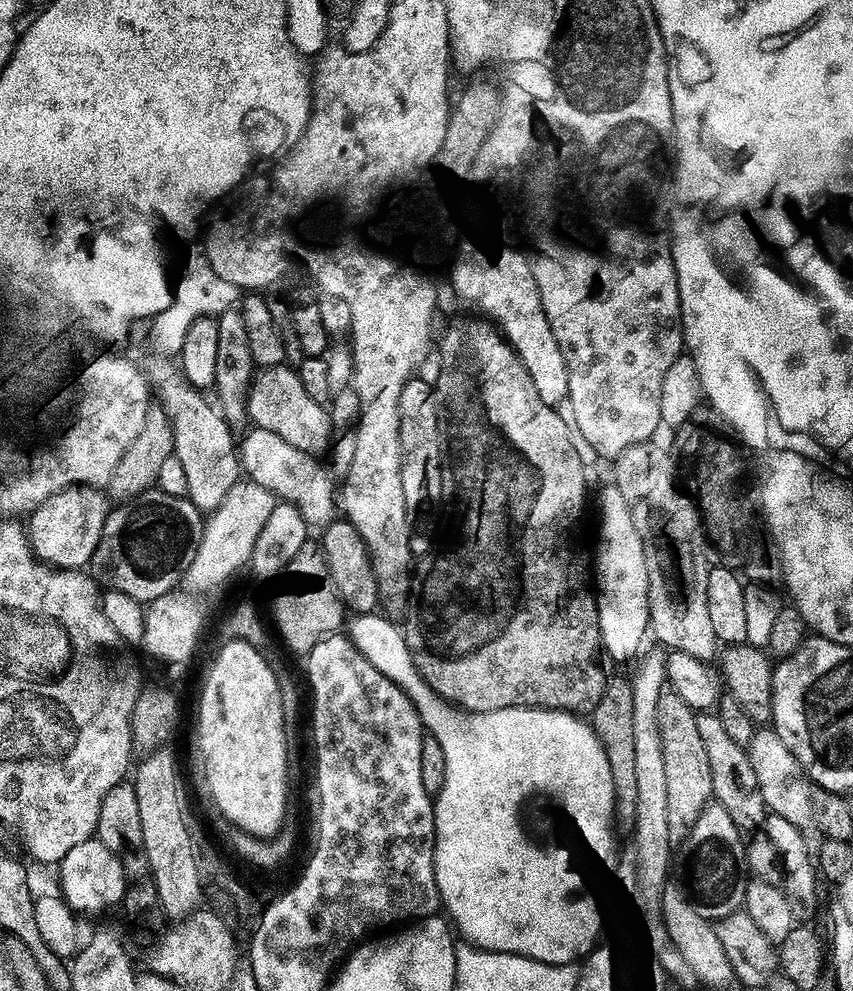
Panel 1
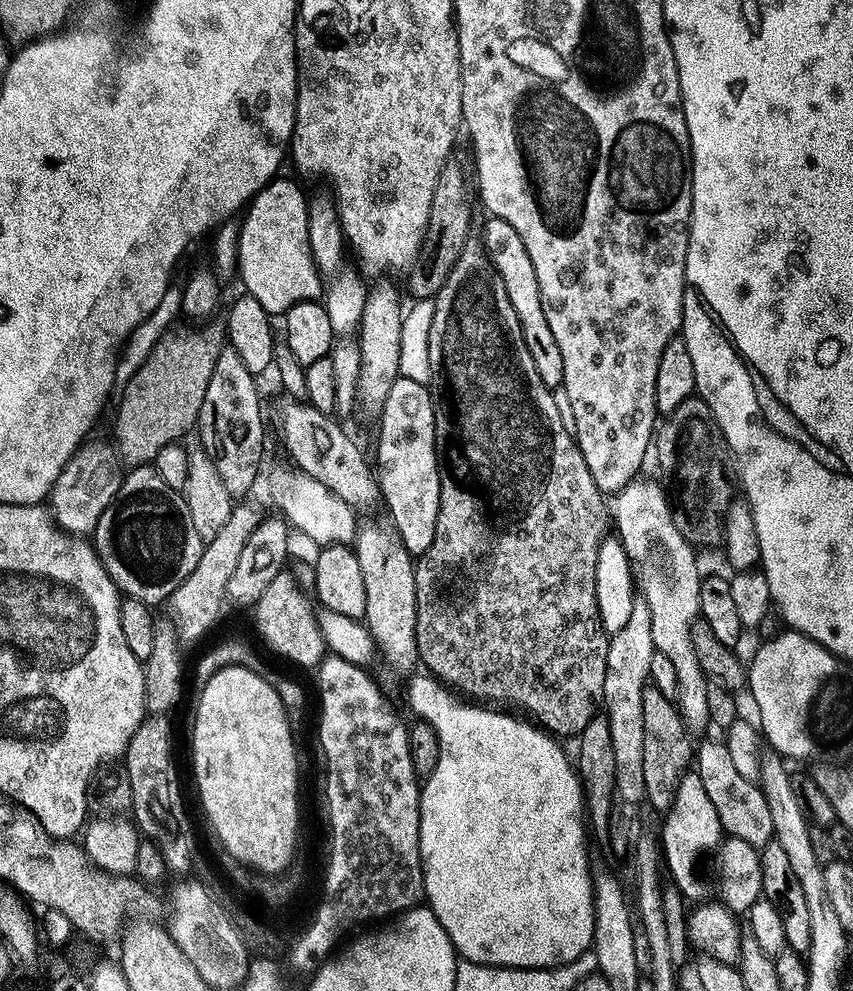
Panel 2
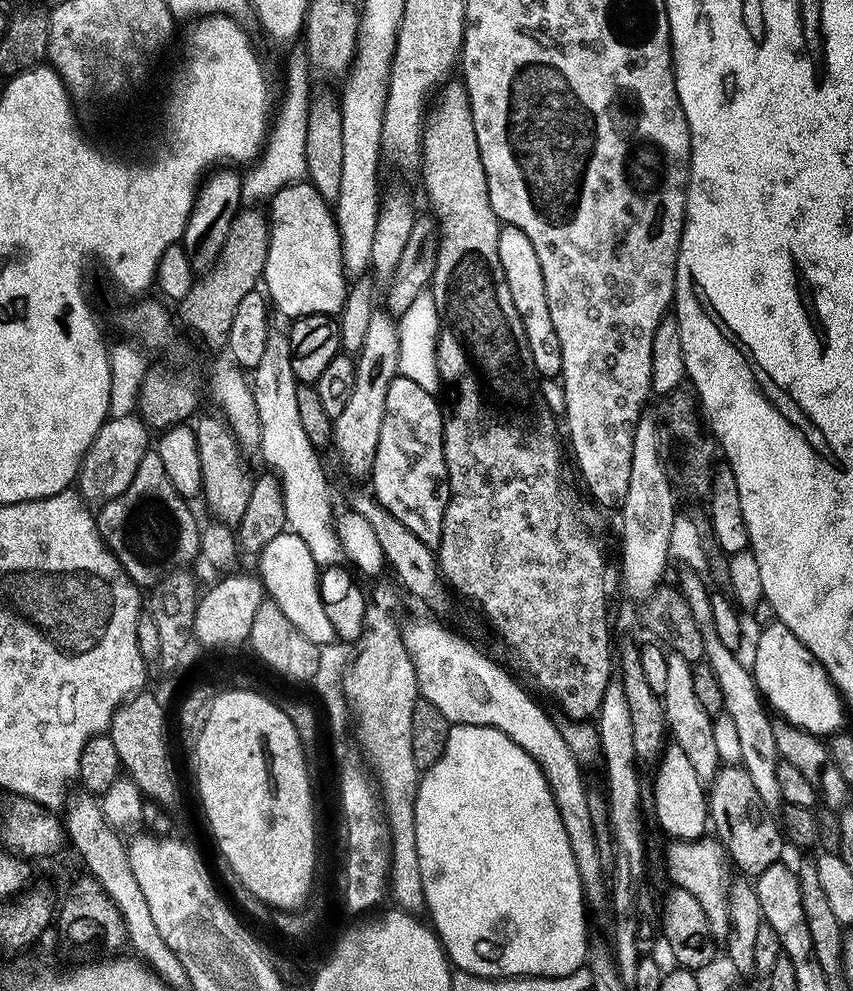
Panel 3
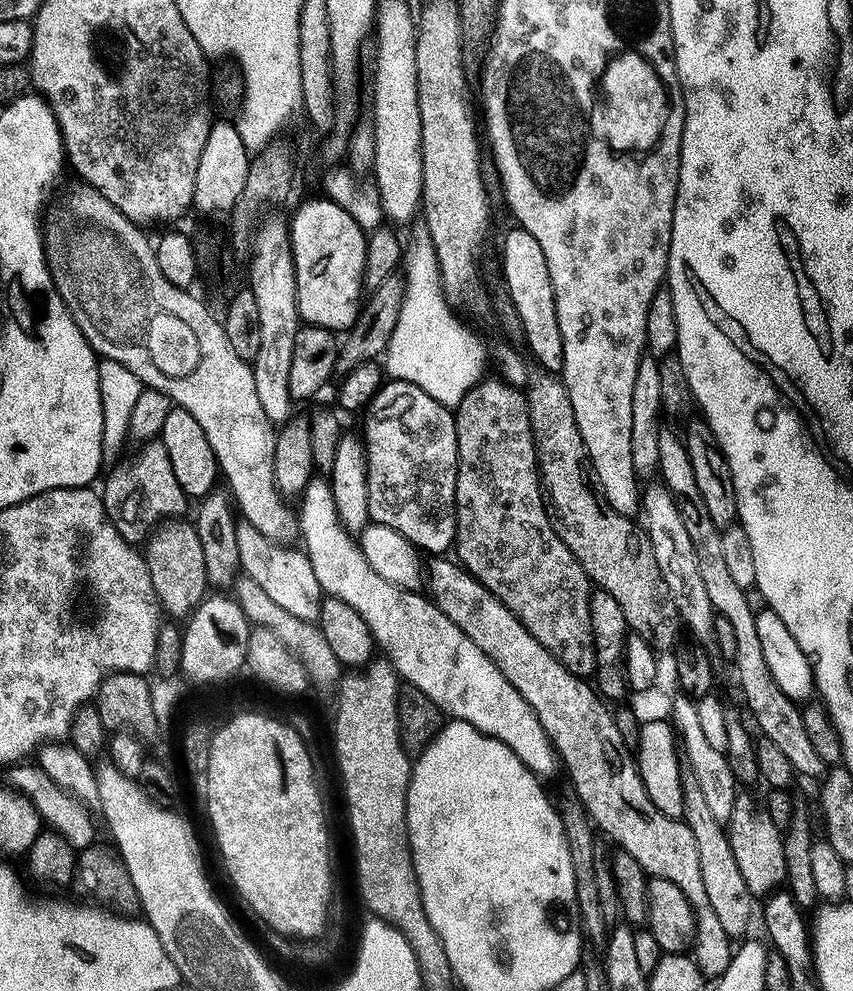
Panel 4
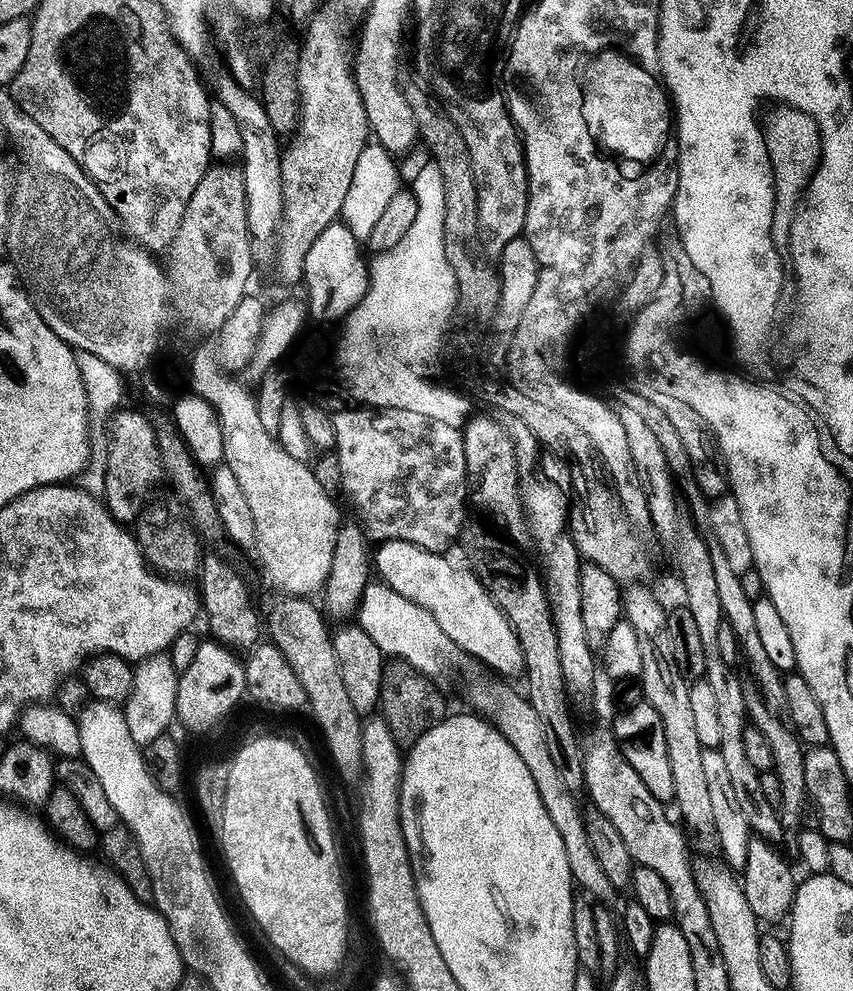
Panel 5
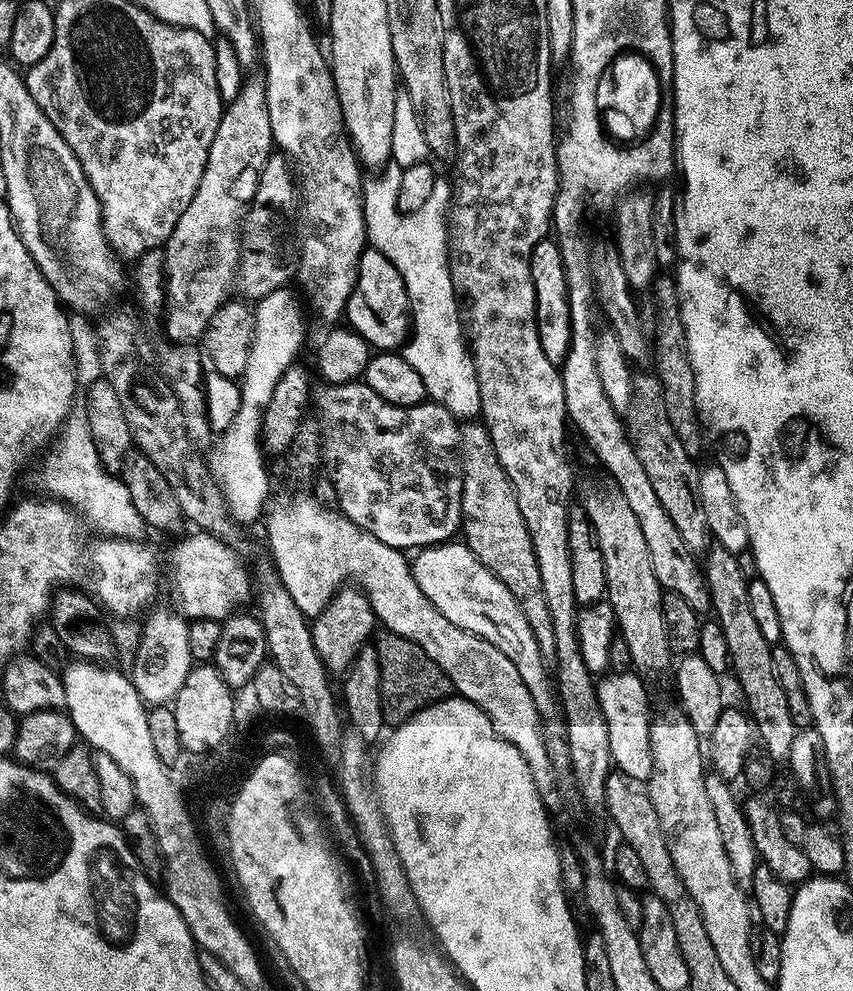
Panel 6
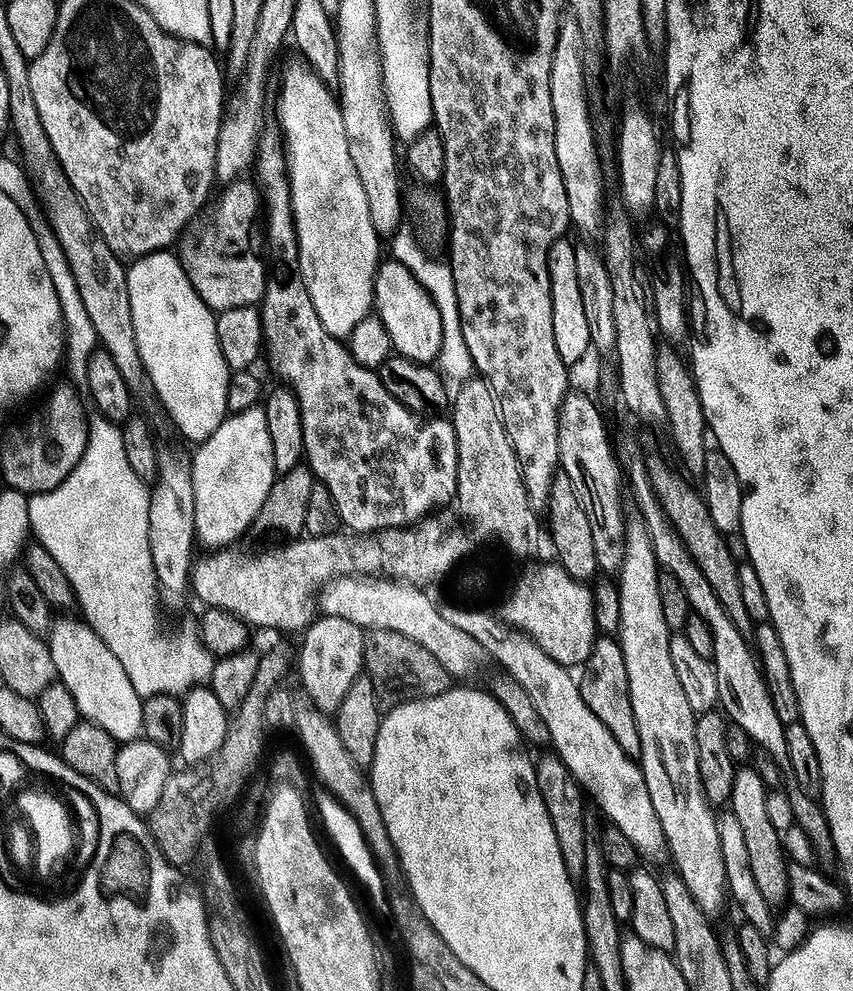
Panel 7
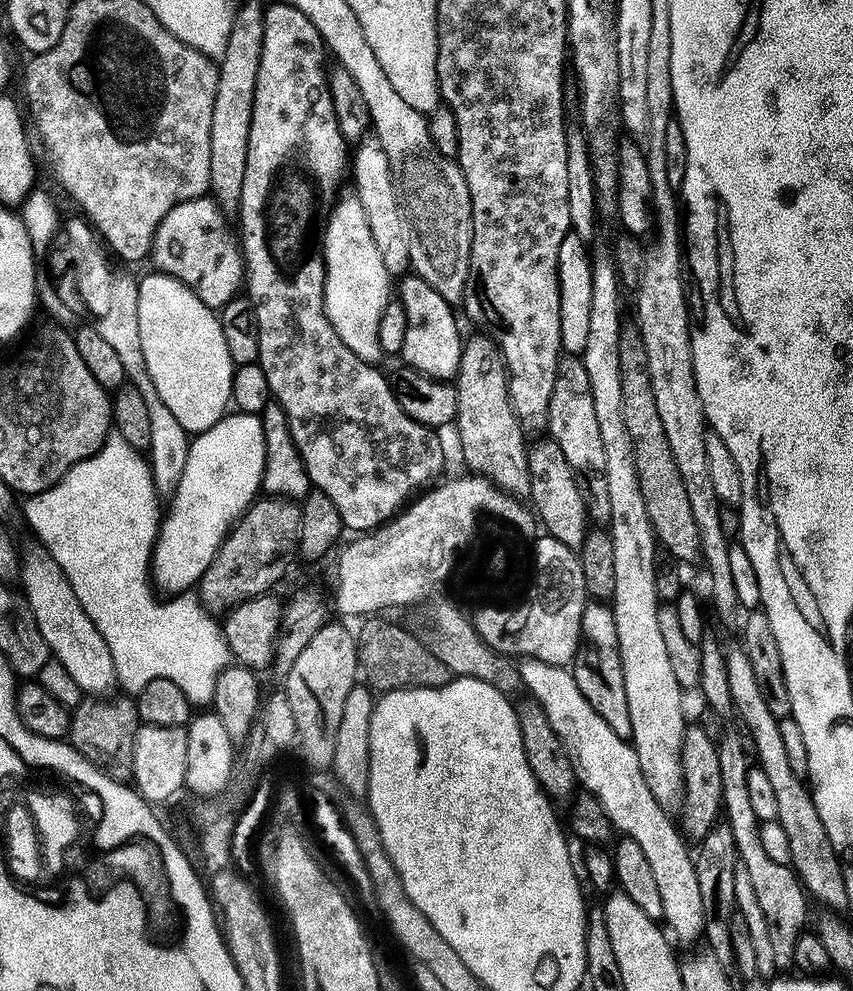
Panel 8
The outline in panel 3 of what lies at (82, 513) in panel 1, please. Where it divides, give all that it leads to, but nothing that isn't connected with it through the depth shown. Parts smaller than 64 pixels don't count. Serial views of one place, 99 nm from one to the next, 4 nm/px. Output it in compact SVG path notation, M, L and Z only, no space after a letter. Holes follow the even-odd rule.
M130 413L122 418L106 420L83 456L77 476L76 488L85 501L101 504L125 492L138 466L143 464L150 450L150 430L139 415Z

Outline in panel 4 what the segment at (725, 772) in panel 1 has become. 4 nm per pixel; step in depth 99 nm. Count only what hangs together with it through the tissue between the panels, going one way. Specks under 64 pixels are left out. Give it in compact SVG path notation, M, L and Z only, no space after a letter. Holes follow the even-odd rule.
M741 791L734 802L734 810L730 810L730 818L726 825L730 850L734 850L734 859L738 861L738 870L746 887L754 898L767 898L777 891L786 881L786 850L784 849L784 832L774 826L773 819L765 805L755 800L750 793Z

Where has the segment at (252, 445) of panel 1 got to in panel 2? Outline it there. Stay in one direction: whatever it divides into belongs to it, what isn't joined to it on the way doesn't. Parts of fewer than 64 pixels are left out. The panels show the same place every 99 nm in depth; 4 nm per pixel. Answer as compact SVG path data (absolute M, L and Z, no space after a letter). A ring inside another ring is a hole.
M299 470L291 471L276 472L268 480L269 486L272 487L273 502L284 511L283 519L295 531L297 528L306 539L313 540L316 546L351 545L355 541L358 527L358 516L353 508L328 490L326 486L322 486L321 482L308 477L306 473Z

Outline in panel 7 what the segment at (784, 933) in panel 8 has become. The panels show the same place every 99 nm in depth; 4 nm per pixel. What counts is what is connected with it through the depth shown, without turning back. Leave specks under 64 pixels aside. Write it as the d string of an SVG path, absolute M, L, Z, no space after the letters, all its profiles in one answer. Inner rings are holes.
M741 765L735 774L734 786L728 803L729 811L735 814L742 827L746 850L749 851L750 870L753 871L754 882L768 905L781 907L788 899L788 862L783 854L781 833L771 825L766 811L767 786L763 778L750 765Z

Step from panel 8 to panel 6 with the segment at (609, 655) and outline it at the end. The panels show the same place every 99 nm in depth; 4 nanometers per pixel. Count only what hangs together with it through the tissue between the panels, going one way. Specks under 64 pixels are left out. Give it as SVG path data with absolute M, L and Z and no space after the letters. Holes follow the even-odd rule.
M635 671L612 672L595 681L596 701L606 724L606 738L610 738L610 754L615 771L641 782L652 779L654 754L650 746L650 730L653 713L648 710L648 694L644 690L645 681Z

